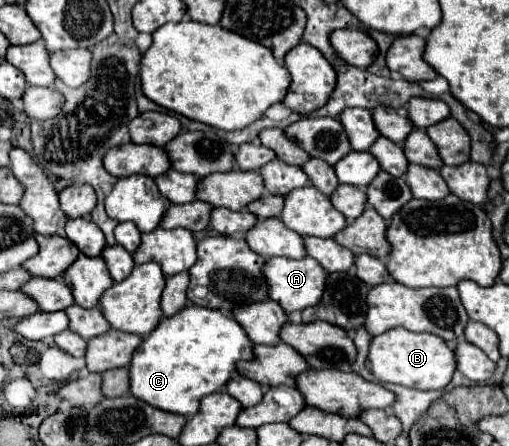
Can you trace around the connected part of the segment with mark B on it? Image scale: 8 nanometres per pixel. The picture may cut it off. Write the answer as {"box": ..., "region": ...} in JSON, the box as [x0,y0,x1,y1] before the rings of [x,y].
{"box":[370,329,456,389],"region":[[[390,329],[376,335],[370,345],[370,369],[382,383],[398,383],[414,389],[446,389],[456,371],[456,353],[442,337],[432,333],[412,333],[408,329]]]}

